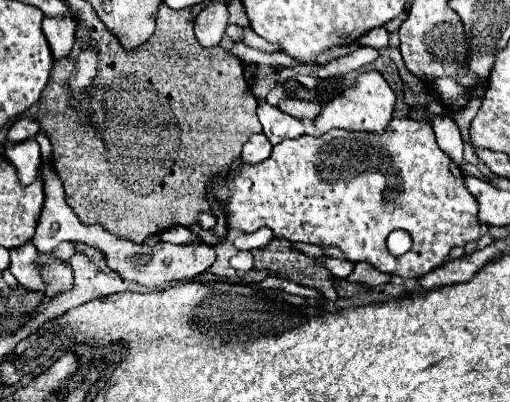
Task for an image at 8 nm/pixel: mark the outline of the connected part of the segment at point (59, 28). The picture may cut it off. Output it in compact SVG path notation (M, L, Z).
M44 17L42 31L52 49L54 61L68 57L74 45L74 21L70 17Z

